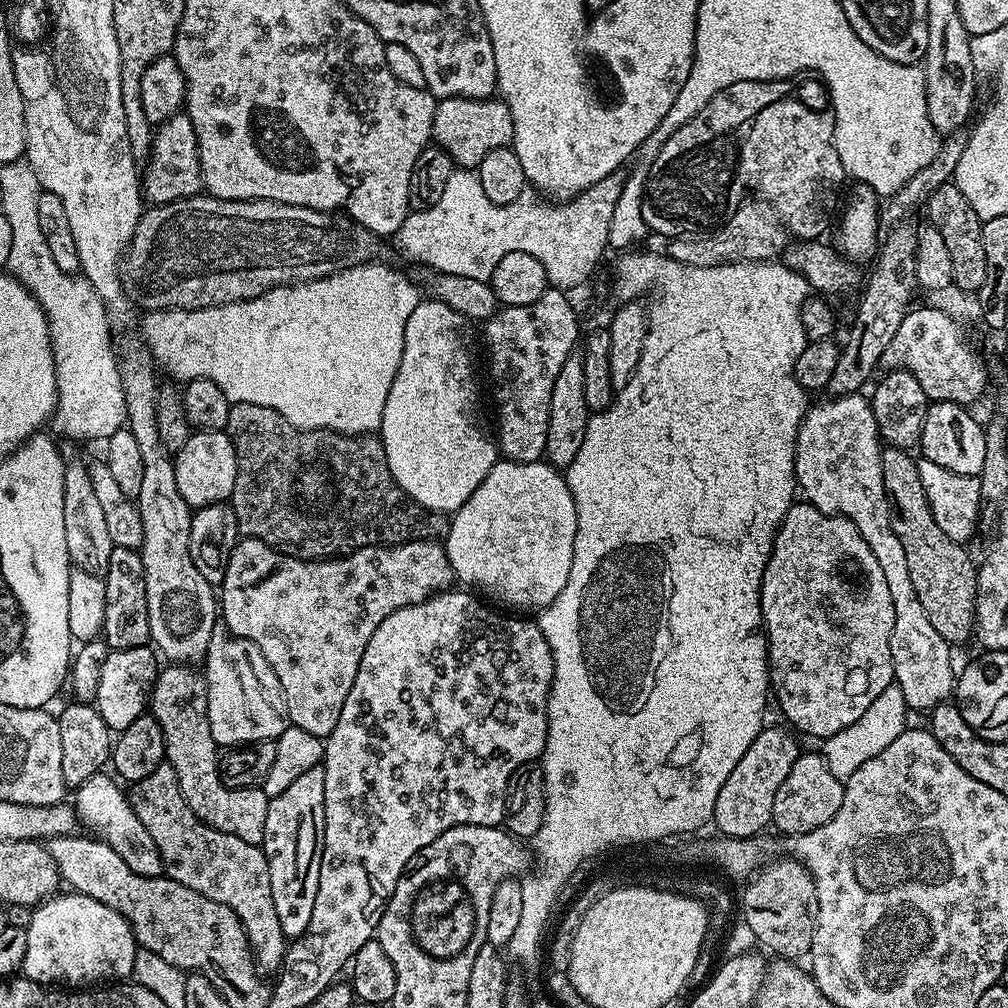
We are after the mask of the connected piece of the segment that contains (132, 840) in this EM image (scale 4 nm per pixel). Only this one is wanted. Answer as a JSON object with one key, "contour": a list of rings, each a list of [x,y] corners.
{"contour":[[[88,786],[83,789],[84,796],[80,796],[74,800],[76,810],[76,819],[81,825],[84,824],[89,833],[97,840],[104,840],[114,850],[114,854],[118,854],[118,858],[122,858],[122,862],[126,862],[126,866],[130,866],[130,870],[134,870],[134,874],[142,874],[143,876],[162,876],[164,875],[164,863],[158,854],[158,846],[154,846],[154,838],[150,838],[150,834],[146,831],[146,826],[142,826],[142,822],[138,822],[138,814],[134,814],[134,810],[130,806],[125,789],[120,788],[92,788],[96,786]]]}

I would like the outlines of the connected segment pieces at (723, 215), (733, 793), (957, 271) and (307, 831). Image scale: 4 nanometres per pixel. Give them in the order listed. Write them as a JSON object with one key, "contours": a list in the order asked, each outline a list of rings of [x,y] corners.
{"contours":[[[[797,74],[789,76],[783,80],[743,80],[734,82],[728,87],[727,92],[721,92],[718,96],[713,96],[690,122],[686,122],[662,146],[658,158],[654,158],[654,166],[648,172],[648,181],[644,187],[644,197],[642,198],[642,218],[648,224],[653,233],[656,232],[663,238],[675,238],[678,236],[688,236],[699,233],[701,230],[715,230],[724,223],[728,217],[739,210],[740,205],[745,203],[747,192],[760,192],[764,200],[769,200],[773,204],[775,215],[779,216],[785,229],[789,233],[793,232],[793,237],[801,240],[814,240],[823,237],[823,232],[827,230],[828,223],[832,220],[832,211],[836,208],[836,199],[840,196],[840,187],[846,181],[846,173],[842,166],[842,158],[838,158],[838,150],[834,146],[836,137],[836,116],[832,112],[832,102],[828,95],[828,85],[816,74]]],[[[761,727],[754,742],[750,742],[750,750],[746,750],[746,754],[738,758],[738,766],[730,770],[730,778],[726,778],[722,790],[718,790],[712,824],[720,836],[750,840],[759,837],[763,833],[760,831],[771,825],[774,794],[778,794],[778,786],[786,778],[786,774],[790,774],[790,766],[794,766],[802,748],[801,745],[796,745],[797,737],[787,727],[768,727]]],[[[954,182],[938,186],[926,201],[927,223],[946,241],[946,251],[950,253],[950,263],[954,269],[953,285],[964,292],[979,293],[982,282],[986,282],[986,246],[982,246],[982,226],[984,221],[974,214],[974,206],[966,202],[962,190]]],[[[323,767],[311,768],[306,770],[306,774],[294,781],[286,790],[282,790],[282,794],[271,797],[268,801],[268,809],[266,810],[266,834],[264,835],[263,849],[266,854],[266,862],[270,866],[270,894],[274,898],[274,914],[278,914],[278,926],[282,926],[285,937],[295,938],[301,936],[306,930],[306,926],[310,926],[310,914],[314,914],[314,898],[318,898],[318,870],[322,862],[322,850],[324,849],[324,803],[326,802],[326,778],[324,777]]]]}

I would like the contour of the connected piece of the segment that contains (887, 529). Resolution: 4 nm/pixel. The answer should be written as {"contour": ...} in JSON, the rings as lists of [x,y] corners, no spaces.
{"contour":[[[853,394],[832,396],[827,399],[821,404],[813,403],[809,407],[802,426],[798,430],[796,483],[807,503],[826,514],[844,516],[850,522],[854,522],[854,526],[858,526],[858,534],[866,538],[866,546],[874,550],[874,558],[878,558],[878,566],[882,566],[886,586],[890,589],[890,602],[894,602],[894,630],[890,634],[890,658],[894,682],[902,690],[902,698],[906,698],[908,707],[913,713],[924,711],[927,713],[945,703],[953,695],[953,649],[942,638],[942,634],[934,630],[930,618],[926,618],[926,610],[922,610],[922,602],[918,602],[918,594],[914,594],[914,582],[910,582],[910,569],[906,567],[906,550],[902,550],[902,542],[898,542],[898,534],[894,534],[892,510],[882,478],[884,448],[880,439],[878,422],[874,422],[874,410],[869,397],[864,394]]]}

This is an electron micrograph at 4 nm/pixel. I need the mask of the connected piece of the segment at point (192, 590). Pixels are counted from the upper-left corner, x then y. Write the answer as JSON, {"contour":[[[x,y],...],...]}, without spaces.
{"contour":[[[143,342],[119,345],[118,356],[126,427],[134,434],[142,454],[142,490],[138,490],[134,499],[140,505],[142,514],[142,555],[146,570],[146,610],[150,610],[151,643],[165,661],[192,666],[203,661],[210,646],[210,634],[214,634],[214,626],[218,623],[218,596],[214,585],[198,574],[198,566],[194,566],[194,558],[190,558],[193,509],[188,507],[182,494],[178,494],[173,453],[165,450],[162,438],[158,438],[158,365],[152,359],[148,345]]]}

